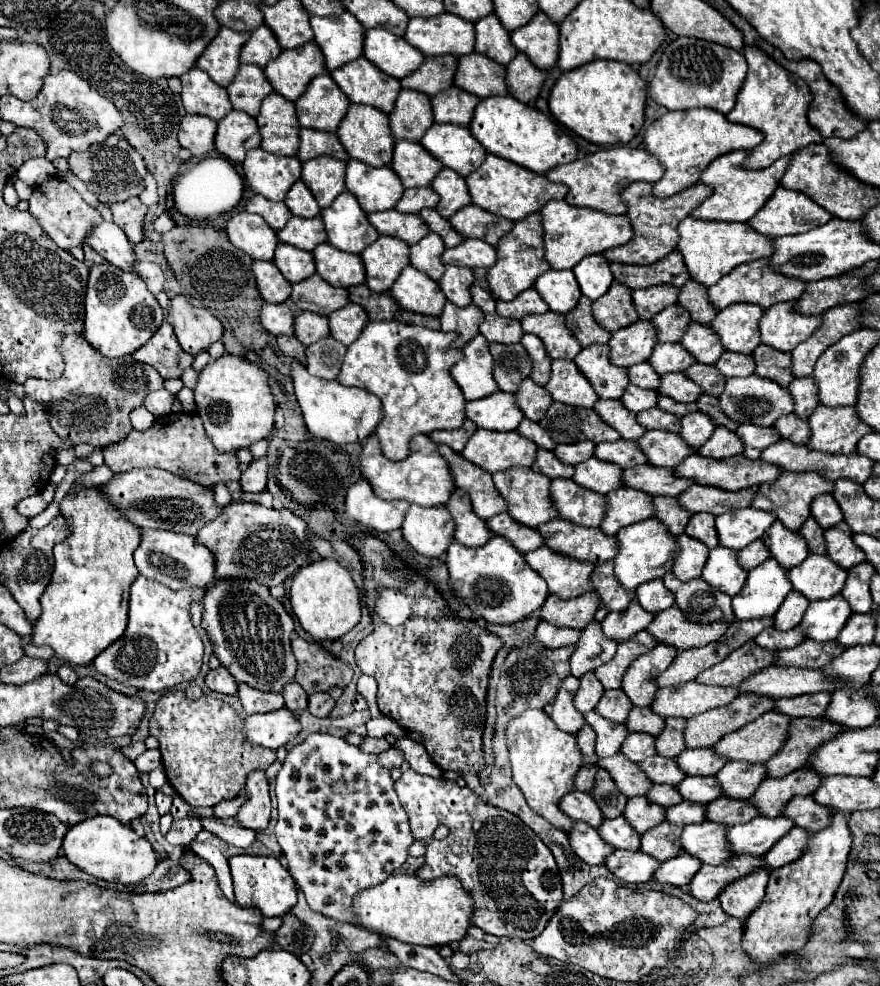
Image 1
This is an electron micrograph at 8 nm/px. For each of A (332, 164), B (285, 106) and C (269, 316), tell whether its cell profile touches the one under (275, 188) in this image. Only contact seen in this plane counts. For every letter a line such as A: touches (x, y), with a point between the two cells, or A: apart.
A: touches (301, 170)
B: touches (276, 153)
C: apart

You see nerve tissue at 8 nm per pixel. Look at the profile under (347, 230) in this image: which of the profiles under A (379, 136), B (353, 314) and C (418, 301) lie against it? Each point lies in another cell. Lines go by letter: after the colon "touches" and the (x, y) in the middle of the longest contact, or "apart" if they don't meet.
A: apart
B: apart
C: apart

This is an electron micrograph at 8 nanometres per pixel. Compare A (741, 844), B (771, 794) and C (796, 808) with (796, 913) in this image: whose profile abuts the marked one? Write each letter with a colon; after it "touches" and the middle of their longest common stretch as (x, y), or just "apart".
A: apart
B: apart
C: touches (826, 826)

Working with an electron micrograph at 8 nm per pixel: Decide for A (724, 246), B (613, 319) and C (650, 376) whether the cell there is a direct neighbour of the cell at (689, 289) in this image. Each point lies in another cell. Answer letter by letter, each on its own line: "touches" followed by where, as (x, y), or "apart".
A: touches (699, 282)
B: apart
C: apart

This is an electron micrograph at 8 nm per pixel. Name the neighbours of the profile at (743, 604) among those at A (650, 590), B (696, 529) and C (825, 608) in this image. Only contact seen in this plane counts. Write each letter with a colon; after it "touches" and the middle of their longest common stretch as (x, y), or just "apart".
A: apart
B: apart
C: apart

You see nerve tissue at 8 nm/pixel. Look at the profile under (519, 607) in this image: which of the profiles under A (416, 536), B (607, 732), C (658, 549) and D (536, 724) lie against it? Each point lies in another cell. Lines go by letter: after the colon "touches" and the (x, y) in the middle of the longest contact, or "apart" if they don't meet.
A: touches (446, 550)
B: apart
C: apart
D: apart

